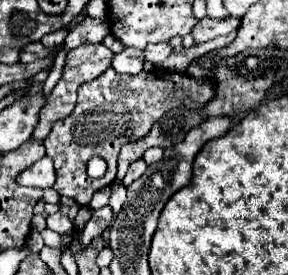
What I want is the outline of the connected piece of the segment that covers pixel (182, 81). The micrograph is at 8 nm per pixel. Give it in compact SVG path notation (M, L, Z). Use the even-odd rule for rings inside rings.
M108 69L100 77L88 81L88 83L82 83L80 89L78 89L78 103L76 103L74 111L68 117L64 117L62 121L54 123L50 135L44 139L46 155L54 161L54 167L56 167L56 183L54 183L54 189L58 191L58 195L64 195L64 197L74 199L78 205L88 205L90 199L92 199L92 195L96 191L108 187L114 181L114 177L116 177L116 159L118 159L120 147L124 143L130 143L130 141L136 141L136 139L144 137L150 131L150 127L166 111L170 111L172 107L186 105L186 107L198 109L204 103L208 103L208 99L212 95L214 95L212 83L196 83L194 79L190 79L184 73L174 73L174 71L164 71L164 69L154 69L150 73L142 71L142 73L134 75L134 77L132 75L120 75L114 69ZM94 155L100 155L108 163L108 171L100 179L90 179L86 175L86 163Z

